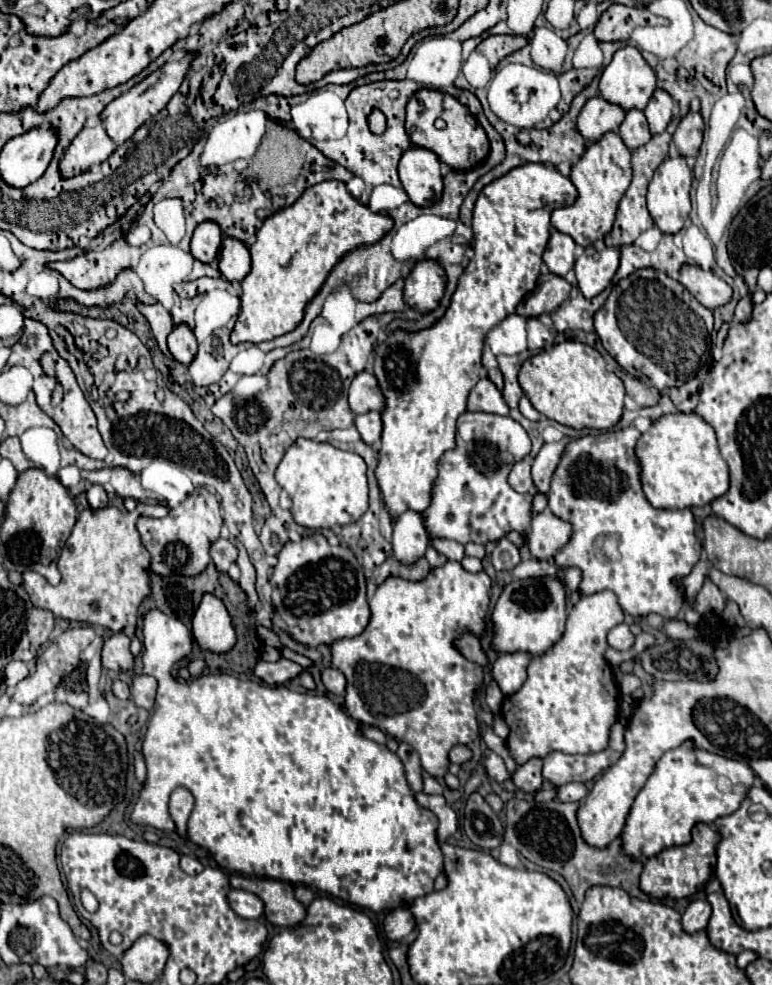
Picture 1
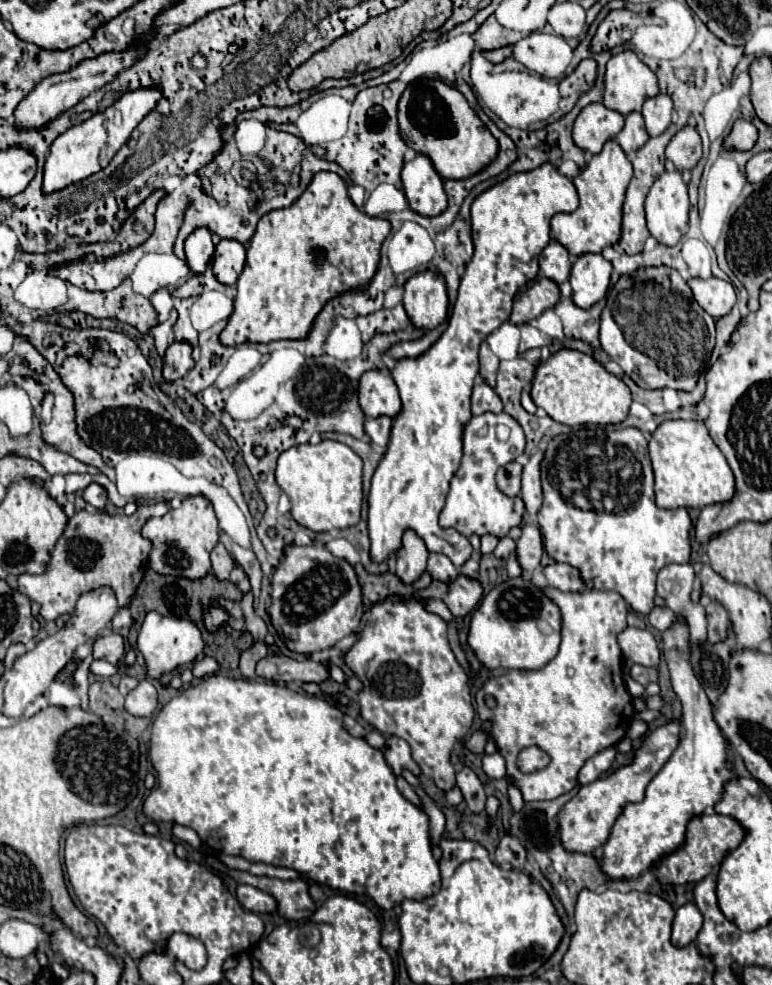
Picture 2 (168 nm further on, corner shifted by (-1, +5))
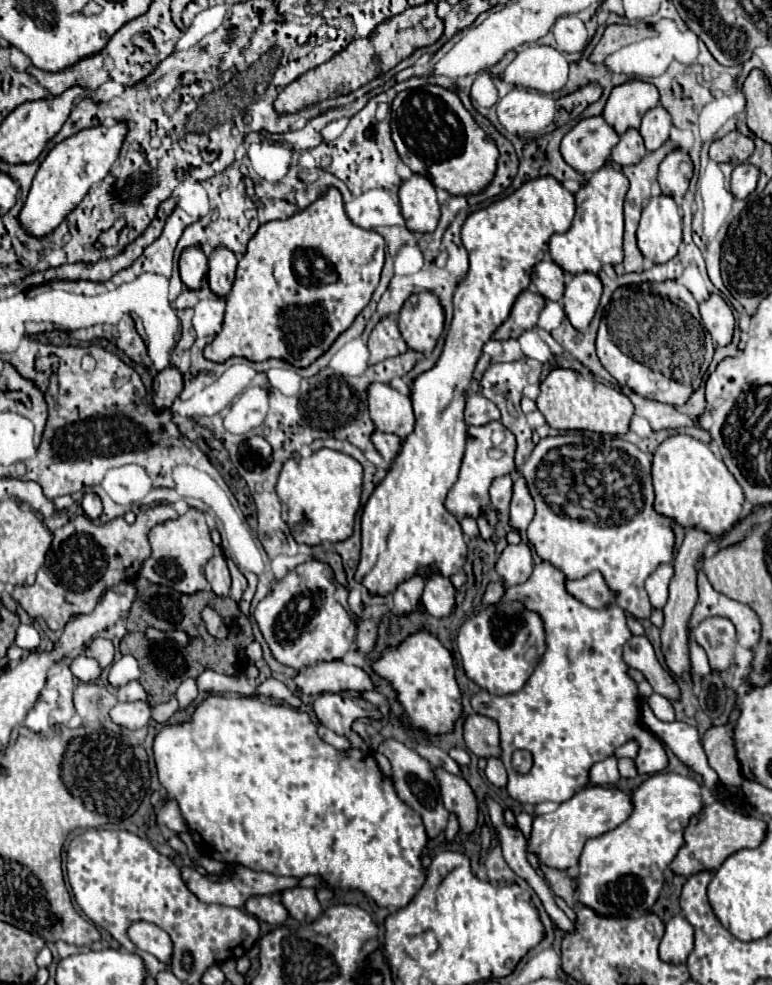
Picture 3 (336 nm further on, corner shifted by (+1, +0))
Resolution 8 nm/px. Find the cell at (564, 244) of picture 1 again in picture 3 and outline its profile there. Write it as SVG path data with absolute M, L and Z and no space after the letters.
M544 258L534 266L532 282L546 300L560 300L564 292L564 270L552 258Z

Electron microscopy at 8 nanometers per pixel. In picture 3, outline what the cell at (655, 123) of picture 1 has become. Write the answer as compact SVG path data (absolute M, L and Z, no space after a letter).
M656 106L656 108L648 110L644 114L642 126L640 126L640 134L644 138L646 150L660 148L668 140L670 128L672 128L672 118L664 106Z

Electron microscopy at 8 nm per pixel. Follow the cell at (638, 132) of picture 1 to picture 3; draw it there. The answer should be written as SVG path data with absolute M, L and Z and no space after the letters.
M630 128L620 136L620 142L612 148L612 162L618 166L628 166L636 164L646 156L644 140L638 130Z

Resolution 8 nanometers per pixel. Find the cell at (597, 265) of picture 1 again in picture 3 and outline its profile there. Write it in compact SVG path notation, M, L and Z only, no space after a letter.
M580 272L572 276L570 284L566 284L564 298L562 298L564 310L576 330L588 328L600 304L600 296L602 296L602 282L598 274Z

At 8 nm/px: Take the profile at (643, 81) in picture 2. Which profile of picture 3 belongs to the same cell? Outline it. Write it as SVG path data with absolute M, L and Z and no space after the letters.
M628 80L612 88L602 116L618 134L624 134L628 128L640 128L642 116L658 104L660 98L654 84Z

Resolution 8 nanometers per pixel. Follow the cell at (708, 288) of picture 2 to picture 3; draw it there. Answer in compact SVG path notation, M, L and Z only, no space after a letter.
M712 294L708 300L700 304L702 324L710 332L716 346L726 346L732 340L734 332L734 316L732 308L720 294Z

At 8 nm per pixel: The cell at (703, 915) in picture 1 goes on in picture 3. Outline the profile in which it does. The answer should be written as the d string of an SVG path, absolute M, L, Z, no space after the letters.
M674 916L666 924L666 934L660 942L660 958L664 962L682 964L694 948L694 928L684 916Z

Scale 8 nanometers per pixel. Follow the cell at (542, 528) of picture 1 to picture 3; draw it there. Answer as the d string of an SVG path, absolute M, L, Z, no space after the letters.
M520 542L516 546L506 546L496 562L496 572L508 586L522 584L532 574L532 550L528 542Z

